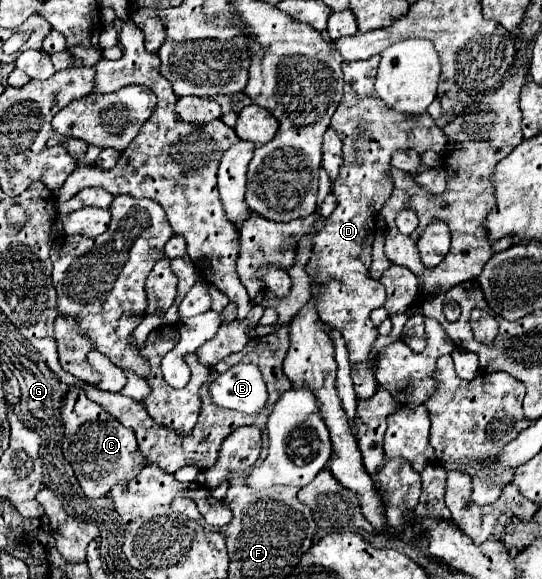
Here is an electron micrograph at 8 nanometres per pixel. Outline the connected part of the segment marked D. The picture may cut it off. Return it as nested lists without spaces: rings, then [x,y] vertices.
[[[379,56],[361,62],[343,62],[345,92],[331,118],[331,128],[343,142],[343,166],[331,186],[331,192],[337,198],[337,208],[325,220],[323,230],[313,236],[313,254],[305,264],[305,272],[309,276],[317,276],[317,280],[325,284],[325,292],[317,296],[317,312],[325,324],[343,334],[351,362],[369,360],[371,346],[379,334],[369,318],[369,312],[385,304],[385,286],[369,276],[369,264],[375,238],[375,218],[393,190],[393,184],[387,178],[391,156],[393,152],[405,148],[413,148],[419,154],[425,150],[439,154],[447,144],[447,136],[439,126],[435,126],[427,112],[413,116],[393,112],[393,108],[385,106],[373,88],[377,64]]]

